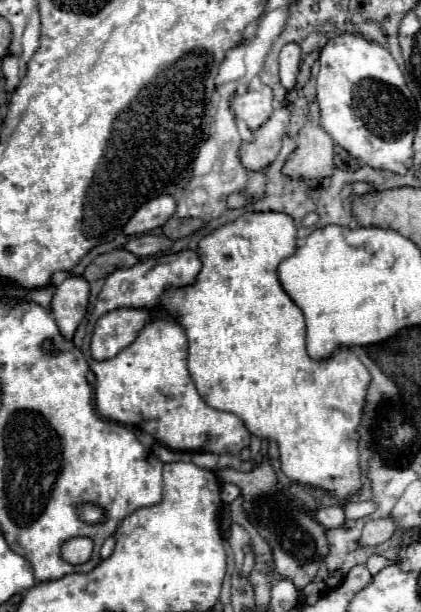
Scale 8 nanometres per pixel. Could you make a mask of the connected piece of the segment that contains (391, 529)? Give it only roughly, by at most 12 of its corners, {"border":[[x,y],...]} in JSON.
{"border":[[393,517],[367,521],[361,545],[379,545],[397,531]]}

